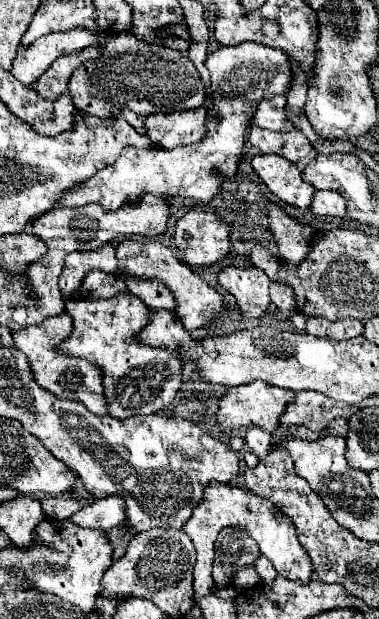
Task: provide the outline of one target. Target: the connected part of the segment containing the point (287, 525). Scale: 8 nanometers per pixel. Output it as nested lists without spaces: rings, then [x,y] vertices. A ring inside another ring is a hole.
[[[211,481],[203,489],[201,503],[193,509],[193,515],[183,525],[183,531],[189,535],[189,539],[193,541],[195,549],[197,549],[197,565],[195,565],[195,573],[193,573],[193,589],[195,589],[197,601],[213,593],[213,585],[215,585],[213,577],[211,577],[213,545],[215,545],[215,539],[217,539],[217,533],[223,527],[229,527],[229,525],[247,529],[247,533],[257,541],[261,555],[265,555],[273,563],[279,577],[301,581],[301,583],[311,581],[313,563],[311,563],[311,559],[307,557],[307,551],[303,549],[303,545],[297,539],[297,529],[295,529],[293,521],[287,515],[283,515],[273,505],[273,501],[269,501],[267,497],[259,497],[253,491],[241,489],[241,487],[231,485],[231,483],[223,485],[223,483]]]

